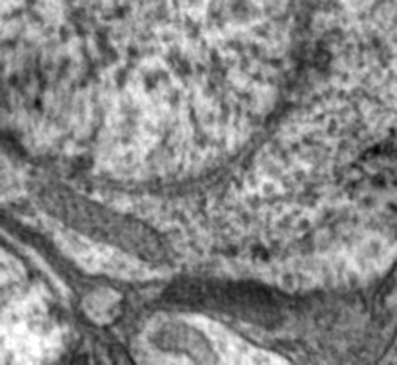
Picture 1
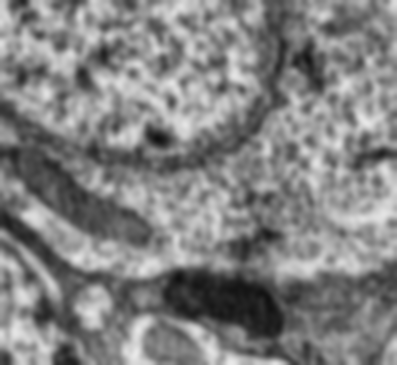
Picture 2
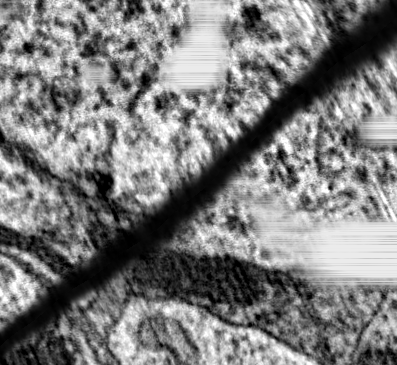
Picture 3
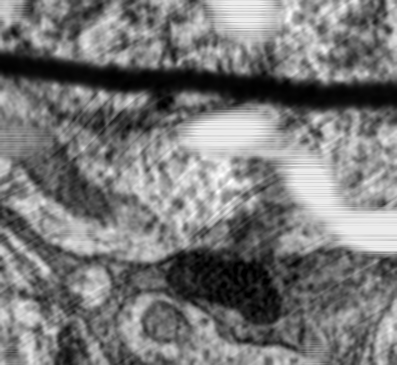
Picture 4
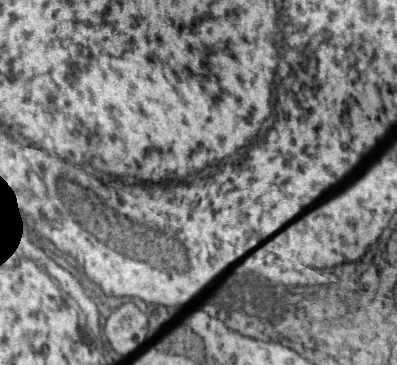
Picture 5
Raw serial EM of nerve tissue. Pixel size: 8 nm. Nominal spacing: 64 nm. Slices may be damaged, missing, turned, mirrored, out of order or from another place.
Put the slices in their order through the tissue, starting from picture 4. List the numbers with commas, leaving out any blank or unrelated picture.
4, 2, 5, 1, 3

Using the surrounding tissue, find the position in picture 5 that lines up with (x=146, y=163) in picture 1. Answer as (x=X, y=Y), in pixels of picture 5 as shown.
(x=138, y=166)

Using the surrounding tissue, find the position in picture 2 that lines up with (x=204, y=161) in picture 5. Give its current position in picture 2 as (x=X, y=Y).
(x=207, y=151)

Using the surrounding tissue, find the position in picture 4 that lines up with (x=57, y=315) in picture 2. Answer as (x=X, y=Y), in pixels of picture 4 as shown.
(x=57, y=296)

